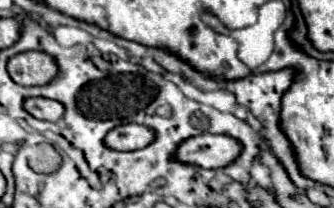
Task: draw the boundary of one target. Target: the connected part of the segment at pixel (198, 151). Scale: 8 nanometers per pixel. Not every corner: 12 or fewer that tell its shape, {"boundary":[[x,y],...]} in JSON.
{"boundary":[[204,133],[186,139],[176,157],[204,169],[234,163],[242,143]]}

